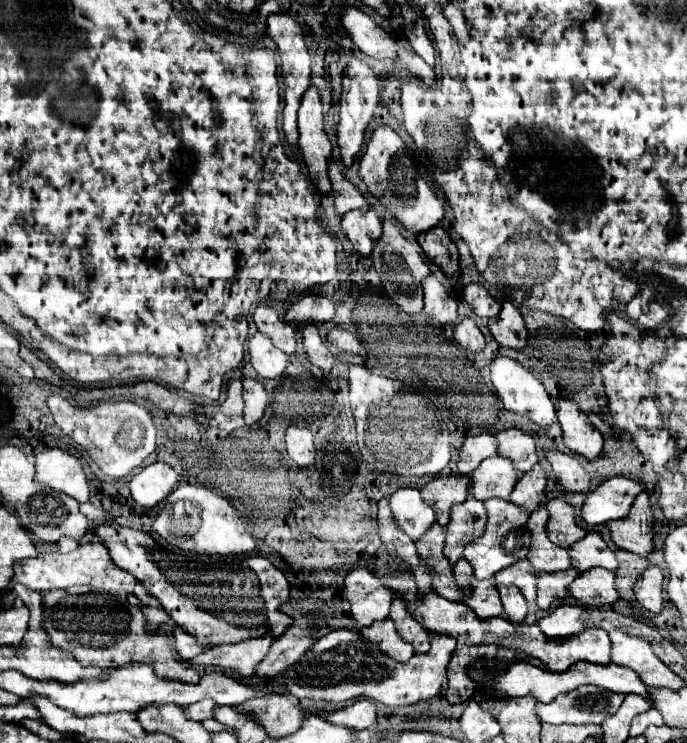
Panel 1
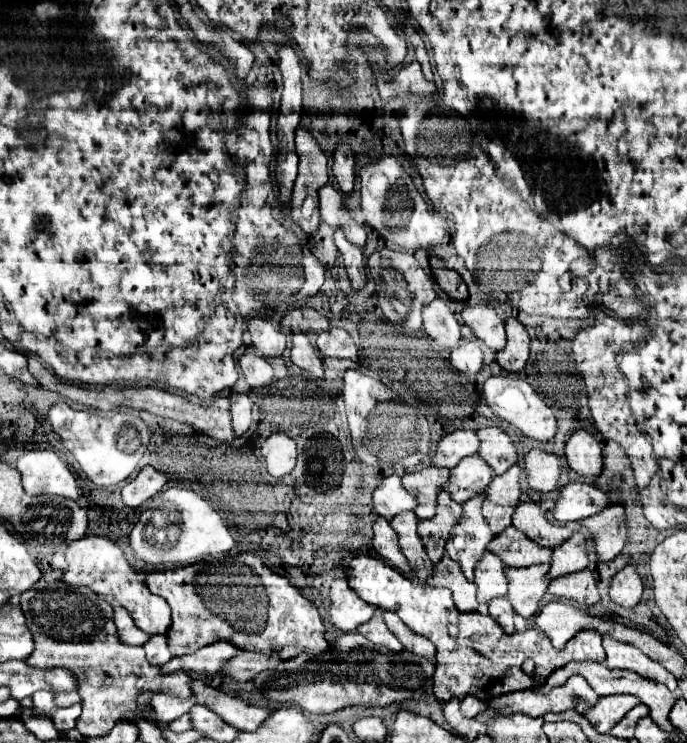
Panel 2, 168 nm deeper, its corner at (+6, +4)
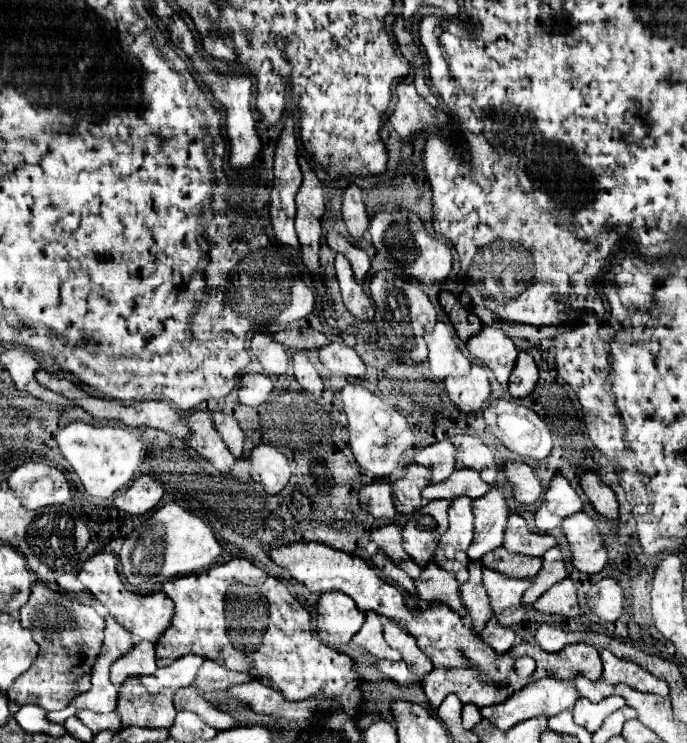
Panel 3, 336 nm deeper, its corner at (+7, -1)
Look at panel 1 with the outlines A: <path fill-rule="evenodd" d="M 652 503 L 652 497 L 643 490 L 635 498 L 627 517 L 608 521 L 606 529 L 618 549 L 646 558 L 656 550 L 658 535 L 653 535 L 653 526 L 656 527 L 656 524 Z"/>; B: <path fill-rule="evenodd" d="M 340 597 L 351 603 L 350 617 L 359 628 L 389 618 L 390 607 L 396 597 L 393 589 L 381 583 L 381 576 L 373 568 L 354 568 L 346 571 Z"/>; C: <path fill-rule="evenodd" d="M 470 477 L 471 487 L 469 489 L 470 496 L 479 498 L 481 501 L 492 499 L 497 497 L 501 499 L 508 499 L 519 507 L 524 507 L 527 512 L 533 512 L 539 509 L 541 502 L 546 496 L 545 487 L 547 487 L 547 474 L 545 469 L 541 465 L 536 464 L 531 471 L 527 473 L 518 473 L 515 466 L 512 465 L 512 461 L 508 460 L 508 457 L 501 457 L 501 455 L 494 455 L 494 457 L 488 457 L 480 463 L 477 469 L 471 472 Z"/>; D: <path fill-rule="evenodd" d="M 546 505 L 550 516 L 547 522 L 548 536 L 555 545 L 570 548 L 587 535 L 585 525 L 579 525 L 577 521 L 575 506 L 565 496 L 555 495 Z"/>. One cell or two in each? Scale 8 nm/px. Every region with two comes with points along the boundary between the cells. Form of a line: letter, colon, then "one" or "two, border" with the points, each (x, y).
A: one
B: one
C: two, border (520, 474), (513, 487), (508, 499)
D: one

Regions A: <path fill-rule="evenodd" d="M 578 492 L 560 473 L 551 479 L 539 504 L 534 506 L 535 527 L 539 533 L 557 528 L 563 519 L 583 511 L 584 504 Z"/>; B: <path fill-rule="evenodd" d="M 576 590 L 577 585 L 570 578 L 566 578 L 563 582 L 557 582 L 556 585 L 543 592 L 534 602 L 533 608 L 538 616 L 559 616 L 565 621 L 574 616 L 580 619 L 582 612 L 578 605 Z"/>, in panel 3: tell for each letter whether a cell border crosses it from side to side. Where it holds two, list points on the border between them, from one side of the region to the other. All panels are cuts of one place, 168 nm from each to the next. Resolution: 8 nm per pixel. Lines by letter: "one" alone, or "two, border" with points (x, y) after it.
A: one
B: one

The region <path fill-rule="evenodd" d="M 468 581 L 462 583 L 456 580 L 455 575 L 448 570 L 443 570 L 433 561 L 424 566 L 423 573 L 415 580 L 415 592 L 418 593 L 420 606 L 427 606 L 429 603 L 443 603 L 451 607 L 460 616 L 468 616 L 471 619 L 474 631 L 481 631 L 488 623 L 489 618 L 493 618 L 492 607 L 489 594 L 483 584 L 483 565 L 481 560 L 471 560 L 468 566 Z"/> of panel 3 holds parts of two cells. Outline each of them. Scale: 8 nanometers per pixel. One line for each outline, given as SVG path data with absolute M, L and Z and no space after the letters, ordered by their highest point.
M471 560L468 571L468 581L462 583L460 586L460 595L462 597L462 603L466 606L466 611L468 611L467 616L471 619L474 631L479 632L484 629L484 625L488 623L488 619L493 618L492 607L489 594L483 584L483 565L481 560Z
M433 561L424 566L423 573L415 580L415 592L418 593L420 606L443 603L458 615L466 617L468 611L462 603L460 586L453 573L441 569Z

